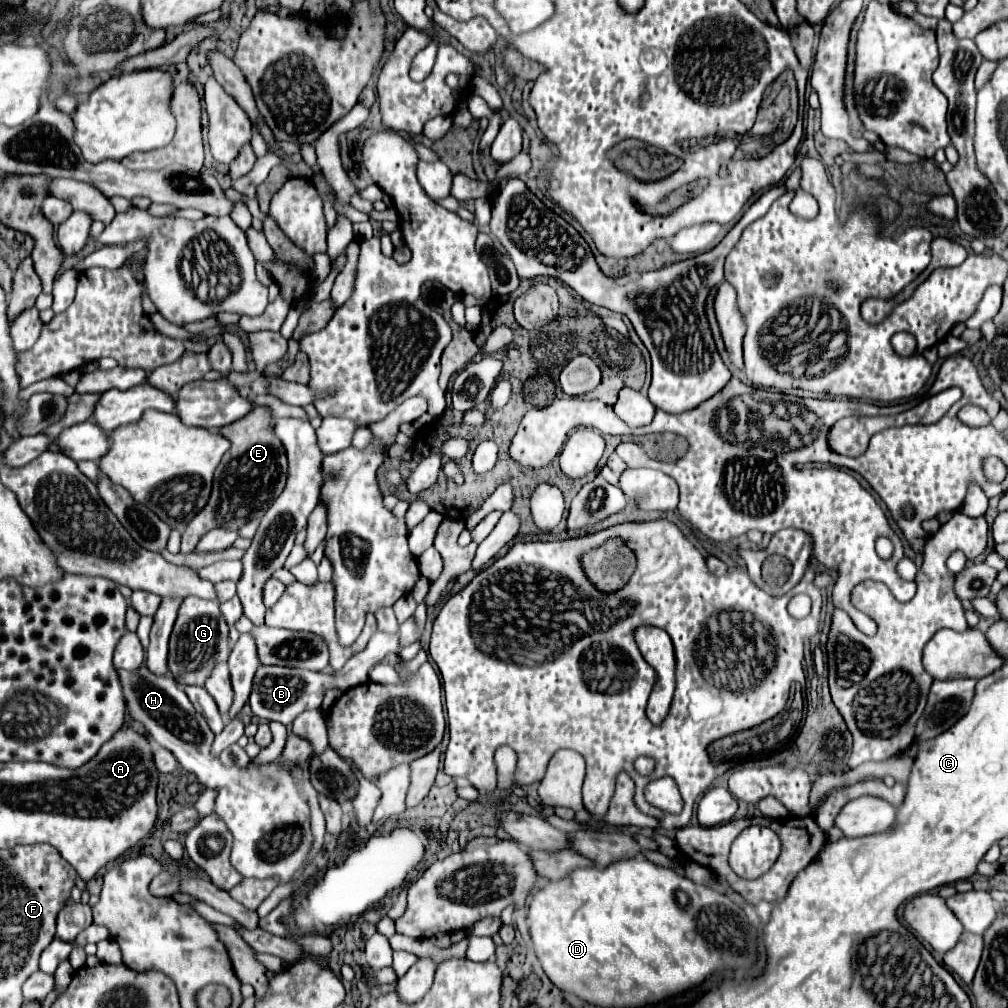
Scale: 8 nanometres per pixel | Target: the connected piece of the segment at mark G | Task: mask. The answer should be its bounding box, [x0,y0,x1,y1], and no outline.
[168,598,228,686]

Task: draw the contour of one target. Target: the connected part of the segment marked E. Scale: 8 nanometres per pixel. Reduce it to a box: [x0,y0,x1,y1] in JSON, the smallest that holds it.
[180,406,288,554]

